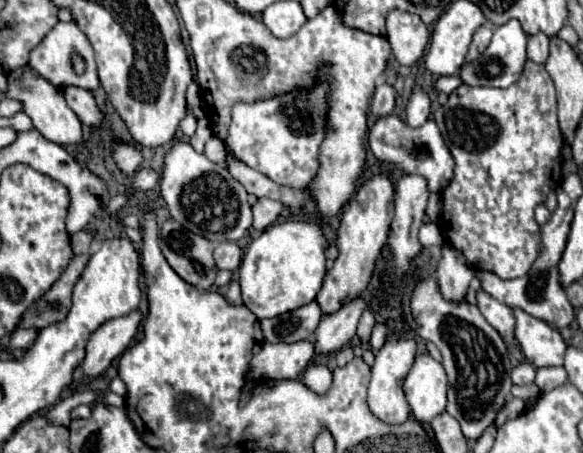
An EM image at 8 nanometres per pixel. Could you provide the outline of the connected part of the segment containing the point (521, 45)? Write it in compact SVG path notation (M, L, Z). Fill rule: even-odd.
M508 21L506 25L496 27L488 49L482 53L482 59L476 59L470 65L464 65L460 69L460 79L466 85L510 87L512 83L518 81L518 77L524 71L524 63L528 59L526 57L526 43L528 43L528 35L522 31L522 25L518 25L518 21Z

